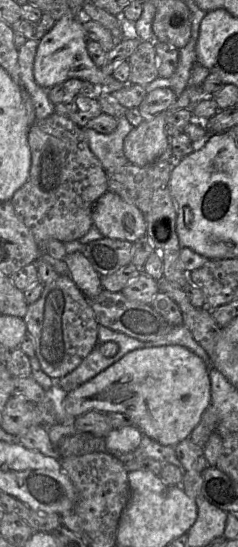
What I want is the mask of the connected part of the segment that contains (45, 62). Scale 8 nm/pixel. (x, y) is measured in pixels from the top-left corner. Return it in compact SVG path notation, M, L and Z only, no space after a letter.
M62 17L57 20L53 28L39 40L33 69L36 82L47 90L71 78L89 81L96 86L96 93L114 92L123 88L126 84L117 81L112 75L106 75L96 66L87 51L87 41L81 18Z

